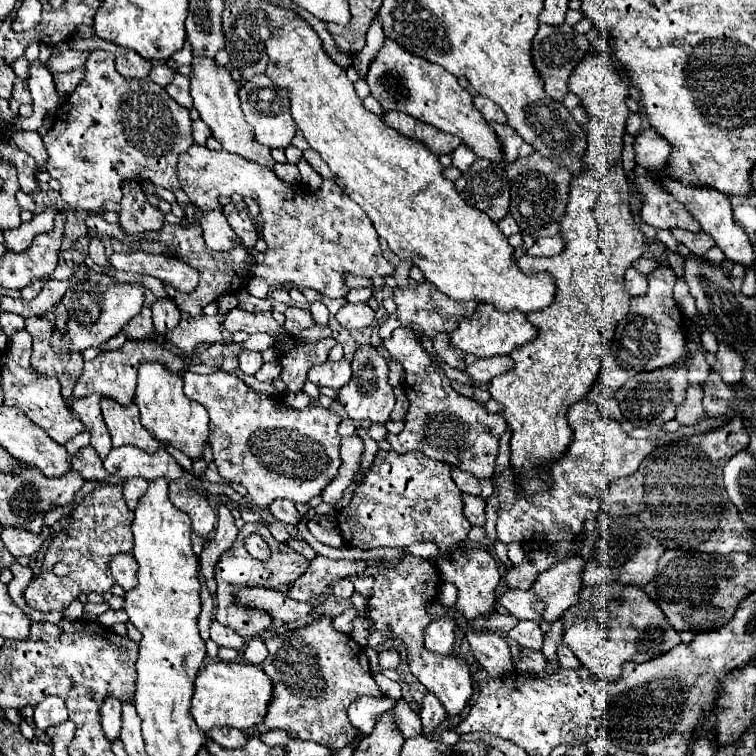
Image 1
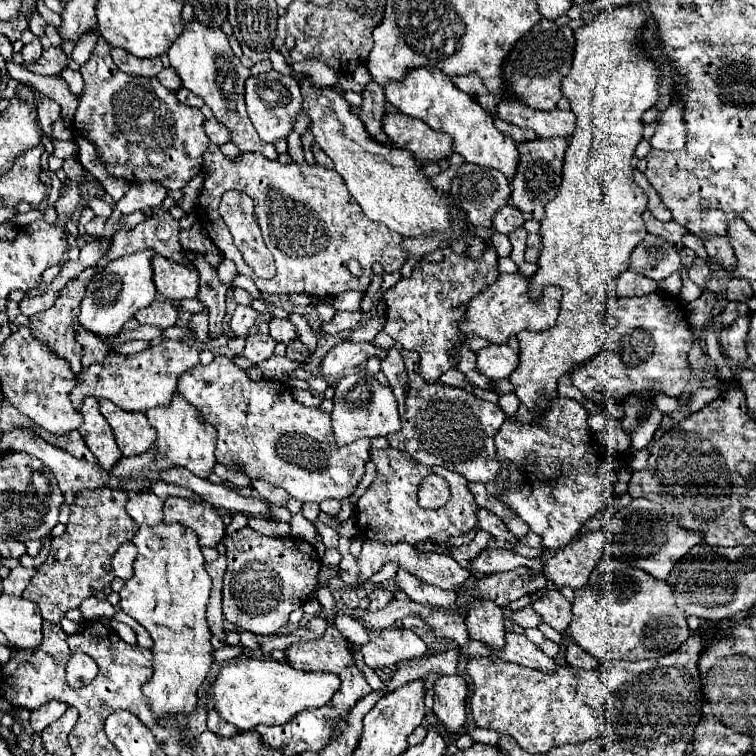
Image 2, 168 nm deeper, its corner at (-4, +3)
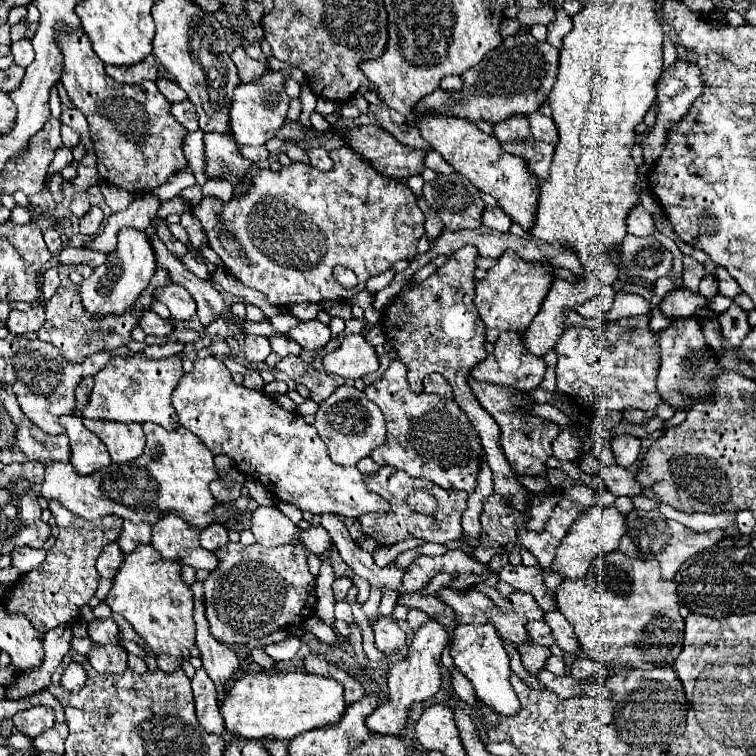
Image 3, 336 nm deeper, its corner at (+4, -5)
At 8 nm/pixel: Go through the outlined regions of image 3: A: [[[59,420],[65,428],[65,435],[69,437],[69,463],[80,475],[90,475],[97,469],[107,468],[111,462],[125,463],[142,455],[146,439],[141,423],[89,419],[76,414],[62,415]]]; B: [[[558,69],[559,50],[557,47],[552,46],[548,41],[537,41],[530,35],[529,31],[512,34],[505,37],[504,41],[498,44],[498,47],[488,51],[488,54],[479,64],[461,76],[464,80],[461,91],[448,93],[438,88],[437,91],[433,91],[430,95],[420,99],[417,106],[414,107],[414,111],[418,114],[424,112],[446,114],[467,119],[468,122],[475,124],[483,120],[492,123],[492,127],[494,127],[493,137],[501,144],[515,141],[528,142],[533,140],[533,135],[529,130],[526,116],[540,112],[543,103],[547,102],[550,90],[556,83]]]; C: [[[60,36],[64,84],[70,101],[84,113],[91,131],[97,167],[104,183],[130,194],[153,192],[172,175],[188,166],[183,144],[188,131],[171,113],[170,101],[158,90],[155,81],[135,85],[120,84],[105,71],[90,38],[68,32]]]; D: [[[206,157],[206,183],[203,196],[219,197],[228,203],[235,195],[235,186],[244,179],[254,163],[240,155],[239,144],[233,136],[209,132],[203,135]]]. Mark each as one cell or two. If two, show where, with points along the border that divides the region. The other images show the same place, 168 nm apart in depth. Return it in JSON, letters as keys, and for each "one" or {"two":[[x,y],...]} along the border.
{"A":{"two":[[83,418],[83,424],[105,445],[112,461]]},"B":{"two":[[525,116],[515,115],[492,124]]},"C":"one","D":{"two":[[207,177],[222,177],[234,186]]}}

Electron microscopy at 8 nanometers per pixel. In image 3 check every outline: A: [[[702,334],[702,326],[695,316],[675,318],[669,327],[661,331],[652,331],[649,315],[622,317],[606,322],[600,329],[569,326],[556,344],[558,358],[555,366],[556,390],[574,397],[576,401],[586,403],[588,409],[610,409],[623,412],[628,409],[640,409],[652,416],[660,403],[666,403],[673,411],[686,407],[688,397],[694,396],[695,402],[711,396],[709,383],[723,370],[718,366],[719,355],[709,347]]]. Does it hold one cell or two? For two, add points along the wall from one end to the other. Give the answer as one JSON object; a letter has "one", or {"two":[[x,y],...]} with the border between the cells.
{"A":{"two":[[661,331],[658,340],[660,363],[656,377],[656,387],[662,401]]}}

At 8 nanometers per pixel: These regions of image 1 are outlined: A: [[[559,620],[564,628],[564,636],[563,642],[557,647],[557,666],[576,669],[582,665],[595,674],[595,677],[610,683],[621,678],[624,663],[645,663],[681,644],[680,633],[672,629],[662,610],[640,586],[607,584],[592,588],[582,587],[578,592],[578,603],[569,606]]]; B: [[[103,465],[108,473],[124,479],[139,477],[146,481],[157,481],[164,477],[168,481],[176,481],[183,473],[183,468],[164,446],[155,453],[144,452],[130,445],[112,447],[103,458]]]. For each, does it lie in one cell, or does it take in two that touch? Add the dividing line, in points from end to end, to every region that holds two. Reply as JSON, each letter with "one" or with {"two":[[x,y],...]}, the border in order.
{"A":{"two":[[563,640],[572,652],[580,664]]},"B":"one"}

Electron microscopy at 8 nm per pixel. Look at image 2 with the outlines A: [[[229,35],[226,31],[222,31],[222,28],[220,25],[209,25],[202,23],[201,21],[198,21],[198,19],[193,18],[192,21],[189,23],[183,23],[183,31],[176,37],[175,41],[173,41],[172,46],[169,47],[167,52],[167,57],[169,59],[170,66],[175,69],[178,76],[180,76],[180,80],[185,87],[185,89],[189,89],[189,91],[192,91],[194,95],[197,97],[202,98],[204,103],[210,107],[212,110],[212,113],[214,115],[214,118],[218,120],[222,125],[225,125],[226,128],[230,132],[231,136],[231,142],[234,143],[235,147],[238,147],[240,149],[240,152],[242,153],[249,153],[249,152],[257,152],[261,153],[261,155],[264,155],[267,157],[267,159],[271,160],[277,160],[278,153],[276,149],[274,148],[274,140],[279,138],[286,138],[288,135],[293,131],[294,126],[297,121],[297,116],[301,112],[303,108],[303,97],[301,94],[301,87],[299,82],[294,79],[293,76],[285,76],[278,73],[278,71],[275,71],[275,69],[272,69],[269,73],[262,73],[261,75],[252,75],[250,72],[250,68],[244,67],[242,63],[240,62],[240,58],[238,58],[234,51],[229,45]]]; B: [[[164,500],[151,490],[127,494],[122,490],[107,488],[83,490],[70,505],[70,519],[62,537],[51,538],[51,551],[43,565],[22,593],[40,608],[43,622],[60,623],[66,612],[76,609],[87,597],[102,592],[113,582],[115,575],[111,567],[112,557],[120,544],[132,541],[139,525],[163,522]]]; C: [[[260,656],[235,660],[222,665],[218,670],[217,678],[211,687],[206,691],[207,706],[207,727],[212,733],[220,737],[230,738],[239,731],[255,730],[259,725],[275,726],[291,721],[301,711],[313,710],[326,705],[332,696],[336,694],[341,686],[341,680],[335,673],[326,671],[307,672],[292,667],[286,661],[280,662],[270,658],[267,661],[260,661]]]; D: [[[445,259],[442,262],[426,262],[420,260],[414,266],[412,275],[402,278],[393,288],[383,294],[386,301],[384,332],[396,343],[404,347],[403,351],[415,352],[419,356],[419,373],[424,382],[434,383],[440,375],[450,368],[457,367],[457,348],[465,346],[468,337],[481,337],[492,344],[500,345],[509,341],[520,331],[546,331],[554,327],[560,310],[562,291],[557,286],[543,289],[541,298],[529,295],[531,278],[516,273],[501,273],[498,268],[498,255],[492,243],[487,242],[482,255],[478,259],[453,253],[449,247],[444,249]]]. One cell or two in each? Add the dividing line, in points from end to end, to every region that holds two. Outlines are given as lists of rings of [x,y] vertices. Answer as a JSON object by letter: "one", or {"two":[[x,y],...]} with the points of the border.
{"A":{"two":[[251,76],[244,83],[244,103],[247,116],[259,138],[262,141],[272,143]]},"B":{"two":[[129,494],[124,508],[138,526]]},"C":{"two":[[209,703],[220,717],[227,722],[231,722],[239,730]]},"D":{"two":[[500,272],[493,282],[469,301],[464,317],[458,327],[467,337]]}}

